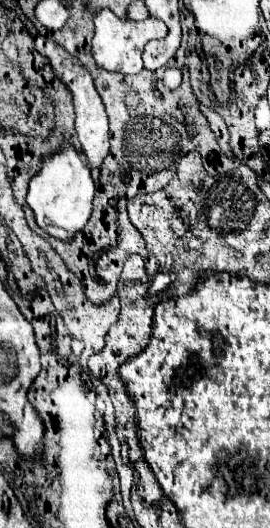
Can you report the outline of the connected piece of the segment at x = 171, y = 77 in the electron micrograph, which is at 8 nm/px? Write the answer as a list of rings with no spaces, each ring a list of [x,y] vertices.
[[[166,68],[164,72],[164,86],[168,86],[170,90],[176,90],[182,82],[182,72],[178,68]]]

